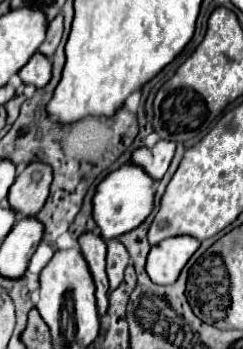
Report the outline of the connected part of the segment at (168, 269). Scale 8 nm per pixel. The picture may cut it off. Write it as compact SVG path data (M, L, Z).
M188 235L164 239L162 243L150 249L146 261L146 273L154 283L170 285L176 281L182 267L188 263L188 259L194 255L198 247L200 241Z

